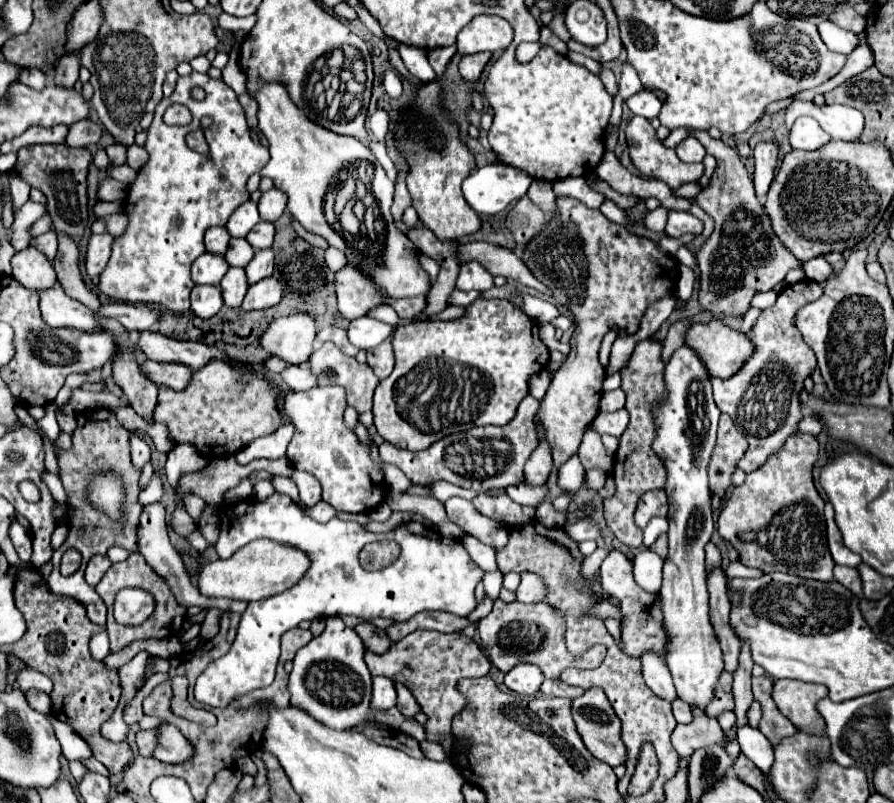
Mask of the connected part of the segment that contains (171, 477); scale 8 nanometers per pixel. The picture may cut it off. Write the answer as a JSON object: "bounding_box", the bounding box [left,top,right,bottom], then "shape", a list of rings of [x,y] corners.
{"bounding_box":[165,445,209,487],"shape":[[[175,445],[173,451],[167,455],[167,467],[165,467],[167,481],[171,483],[171,487],[177,487],[181,473],[199,471],[199,469],[205,469],[207,465],[209,465],[209,459],[197,453],[193,445]]]}

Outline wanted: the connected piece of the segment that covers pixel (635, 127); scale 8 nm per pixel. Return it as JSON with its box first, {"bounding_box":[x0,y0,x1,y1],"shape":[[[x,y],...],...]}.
{"bounding_box":[625,117,703,189],"shape":[[[633,117],[629,121],[629,125],[625,127],[625,137],[627,137],[627,147],[629,147],[629,155],[633,159],[633,165],[637,167],[637,171],[641,175],[647,177],[657,177],[661,181],[665,181],[671,189],[677,189],[685,183],[695,183],[699,179],[699,175],[703,175],[703,163],[681,163],[675,155],[673,149],[663,147],[663,143],[655,137],[655,129],[651,127],[651,123],[645,117]]]}

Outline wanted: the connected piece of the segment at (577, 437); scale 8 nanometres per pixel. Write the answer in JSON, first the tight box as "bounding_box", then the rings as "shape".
{"bounding_box":[523,197,675,469],"shape":[[[557,197],[559,217],[553,219],[547,229],[535,237],[523,251],[523,261],[531,269],[531,273],[543,281],[553,291],[553,299],[567,309],[575,317],[575,331],[571,337],[571,353],[555,371],[551,387],[545,399],[539,405],[539,419],[545,429],[545,439],[553,449],[553,465],[559,469],[573,453],[577,453],[585,427],[595,419],[599,413],[599,399],[601,399],[601,383],[605,379],[605,369],[599,363],[598,351],[603,335],[611,327],[623,329],[627,335],[637,333],[639,321],[649,305],[649,301],[659,299],[663,293],[671,291],[675,283],[675,259],[661,253],[657,245],[649,239],[631,235],[625,227],[611,223],[599,209],[589,209],[581,201],[573,197]]]}

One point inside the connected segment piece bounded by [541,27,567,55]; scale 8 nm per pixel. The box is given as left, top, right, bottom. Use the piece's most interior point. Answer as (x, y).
(548, 37)

